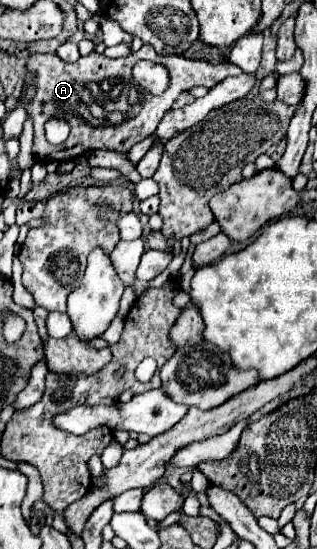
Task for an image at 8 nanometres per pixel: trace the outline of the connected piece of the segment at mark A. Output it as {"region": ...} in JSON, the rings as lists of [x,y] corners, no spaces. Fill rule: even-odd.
{"region":[[[143,44],[141,50],[131,52],[125,58],[111,60],[105,54],[91,52],[89,56],[79,58],[75,64],[63,62],[57,54],[33,54],[27,62],[27,76],[31,74],[37,74],[37,94],[27,106],[27,112],[33,116],[33,126],[35,126],[33,154],[41,162],[45,160],[67,162],[91,150],[115,150],[115,152],[131,150],[137,142],[155,132],[163,114],[171,108],[171,104],[177,100],[181,92],[191,90],[195,86],[211,88],[227,76],[239,76],[241,68],[237,68],[231,62],[211,64],[205,60],[191,60],[185,56],[157,56],[153,46]],[[137,60],[157,60],[169,68],[171,84],[161,96],[141,92],[141,86],[131,76],[131,68]],[[87,94],[91,94],[93,100],[89,100]],[[91,102],[97,102],[103,108],[97,108],[99,112],[95,112]],[[51,114],[59,114],[67,118],[71,124],[69,138],[59,146],[49,144],[45,138],[43,124]]]}

